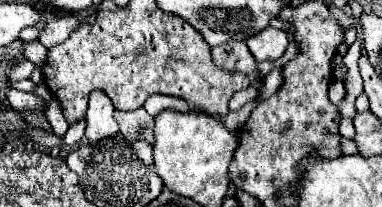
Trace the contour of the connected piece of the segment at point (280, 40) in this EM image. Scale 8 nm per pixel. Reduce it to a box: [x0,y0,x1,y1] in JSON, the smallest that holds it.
[247,26,289,62]

